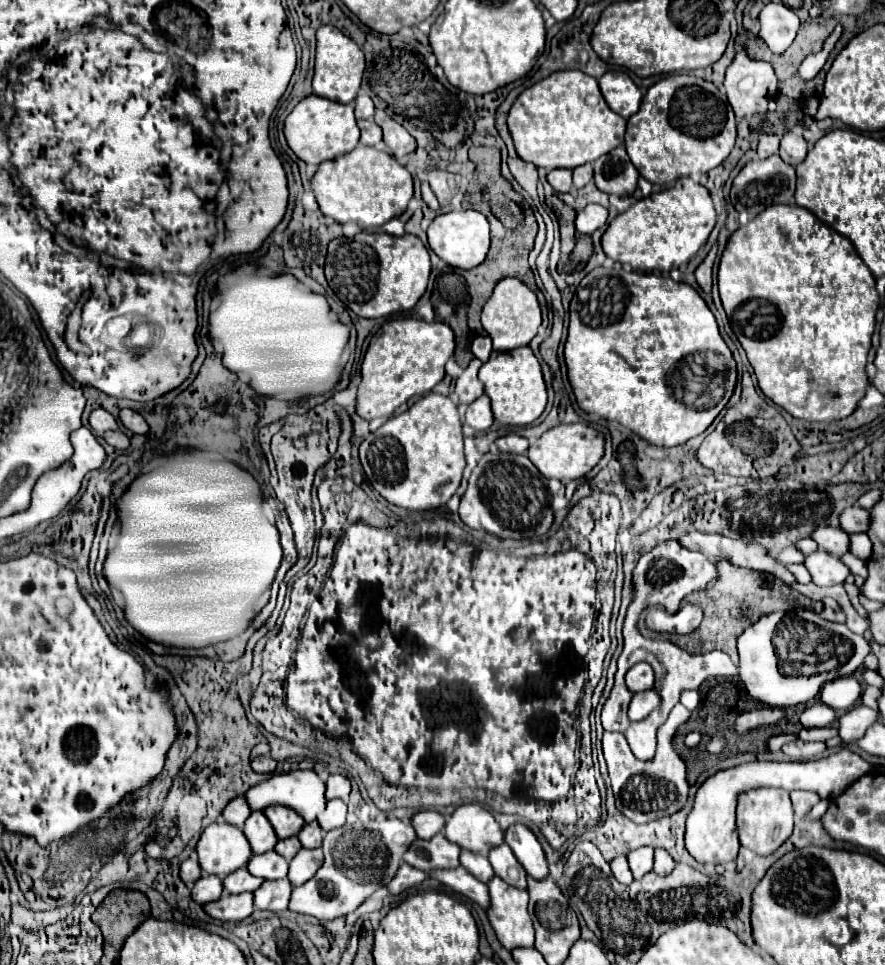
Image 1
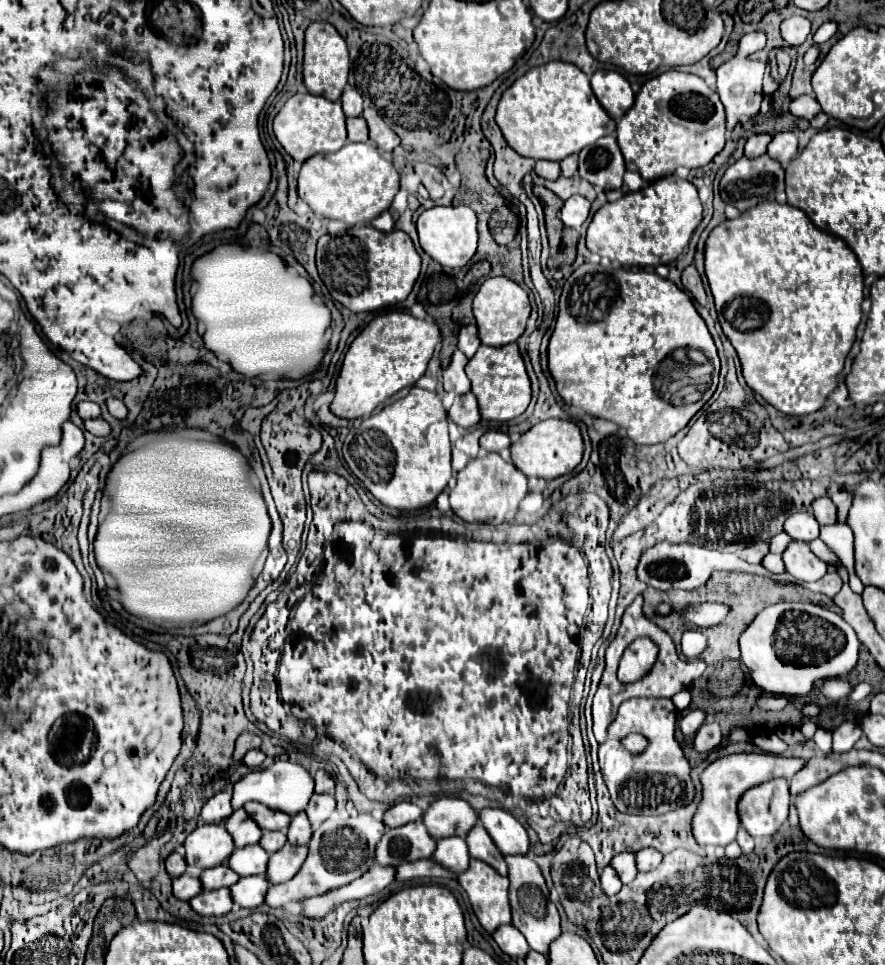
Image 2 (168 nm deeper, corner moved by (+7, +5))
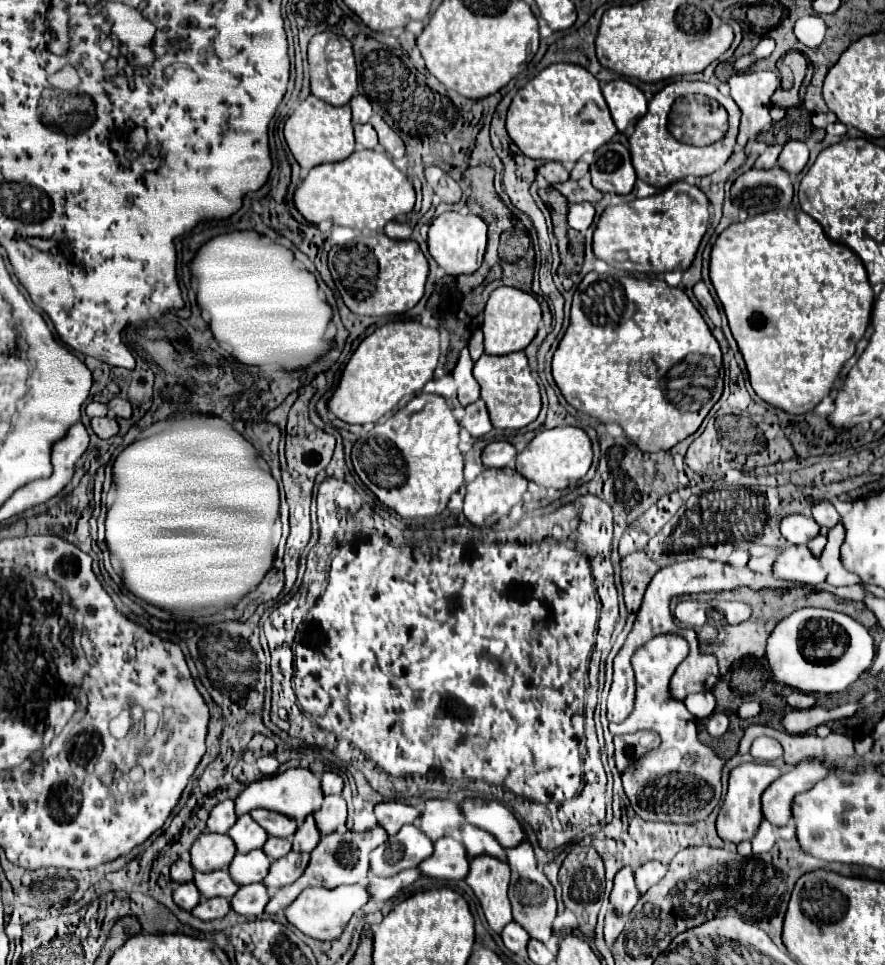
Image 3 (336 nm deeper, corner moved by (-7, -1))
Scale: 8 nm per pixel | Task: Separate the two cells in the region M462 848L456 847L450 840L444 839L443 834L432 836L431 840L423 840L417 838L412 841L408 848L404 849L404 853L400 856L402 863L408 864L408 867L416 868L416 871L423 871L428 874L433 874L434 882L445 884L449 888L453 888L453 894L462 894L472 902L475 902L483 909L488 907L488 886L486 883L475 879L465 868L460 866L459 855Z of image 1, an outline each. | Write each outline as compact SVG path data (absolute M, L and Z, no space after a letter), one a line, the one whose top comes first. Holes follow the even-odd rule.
M437 834L431 840L417 838L412 841L404 849L400 859L408 867L416 868L416 871L433 874L438 869L458 868L461 850L462 848L456 847L450 840L444 839L443 834Z
M465 868L438 869L433 871L434 882L445 884L453 888L453 894L462 894L483 909L488 907L488 886L486 883L475 879Z

